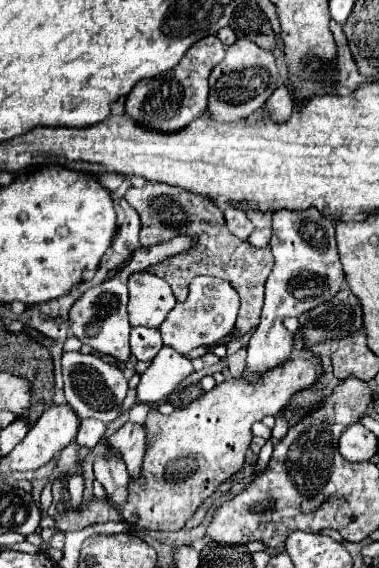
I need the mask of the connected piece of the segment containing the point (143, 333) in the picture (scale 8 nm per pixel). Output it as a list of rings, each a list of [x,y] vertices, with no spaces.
[[[133,328],[131,330],[131,354],[137,360],[151,362],[163,348],[161,334],[157,328]]]

